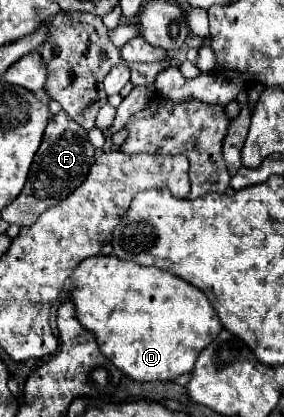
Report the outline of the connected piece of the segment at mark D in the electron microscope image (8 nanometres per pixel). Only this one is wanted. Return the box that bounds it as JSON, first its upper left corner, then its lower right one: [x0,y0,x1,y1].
[69,255,223,381]

